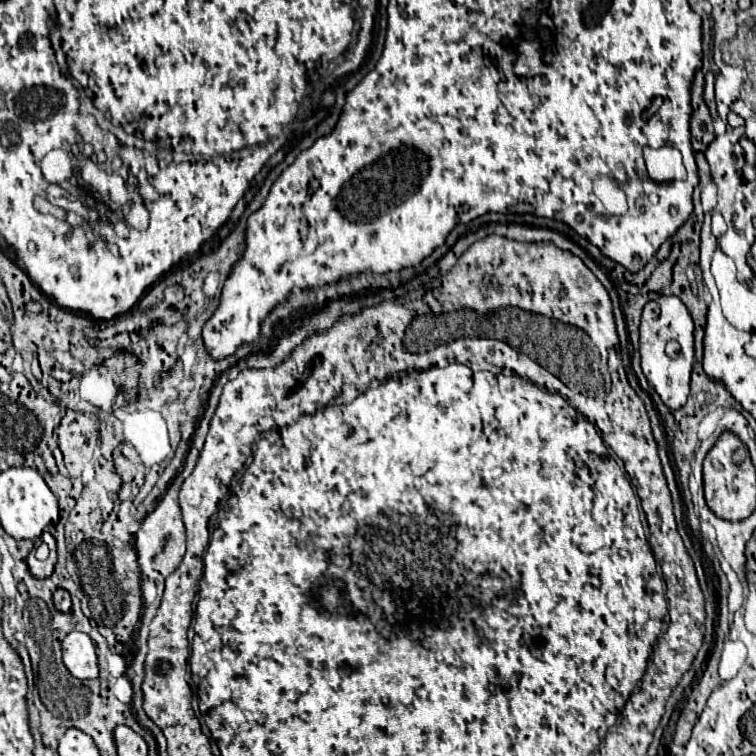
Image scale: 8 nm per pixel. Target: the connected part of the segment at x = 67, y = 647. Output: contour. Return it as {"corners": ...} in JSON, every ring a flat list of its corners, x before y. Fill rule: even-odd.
{"corners":[[72,631,62,641,64,665,78,679,94,679,98,675,98,659,94,643,86,633]]}

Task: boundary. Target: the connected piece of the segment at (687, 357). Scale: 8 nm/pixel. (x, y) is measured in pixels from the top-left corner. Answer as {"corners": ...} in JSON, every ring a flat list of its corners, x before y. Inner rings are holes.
{"corners":[[662,295,658,301,650,301,643,308,639,326,639,354,642,357,642,373,648,383,660,395,660,399,672,409,680,409,690,393,690,371,694,365,694,323,684,307,684,303,674,295],[670,339,676,339,682,349,678,359,670,359,664,353,664,347]]}

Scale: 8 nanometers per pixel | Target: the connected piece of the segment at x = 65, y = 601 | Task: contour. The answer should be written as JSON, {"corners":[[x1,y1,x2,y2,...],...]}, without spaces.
{"corners":[[56,589,54,591,54,607,58,609,58,611,70,611,70,607,72,607,72,603,70,603,70,593,66,591,66,589]]}

